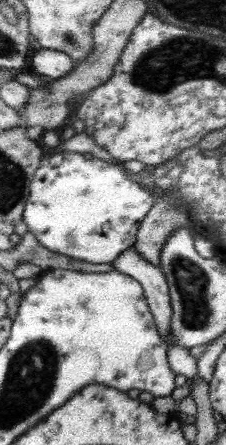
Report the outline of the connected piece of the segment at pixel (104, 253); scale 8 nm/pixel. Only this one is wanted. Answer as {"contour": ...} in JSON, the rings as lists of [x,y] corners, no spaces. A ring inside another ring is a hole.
{"contour":[[[72,152],[57,153],[53,154],[53,156],[49,156],[49,158],[43,158],[31,179],[29,192],[28,202],[24,206],[24,211],[22,212],[22,218],[26,224],[27,230],[51,252],[100,265],[106,265],[113,262],[123,250],[127,250],[127,248],[134,246],[141,221],[145,218],[145,215],[149,212],[149,209],[157,199],[154,191],[150,189],[145,190],[138,182],[131,180],[128,177],[127,171],[121,167],[121,163],[117,163],[117,161],[105,162],[104,160],[95,157],[87,160],[83,157],[83,154]]]}

